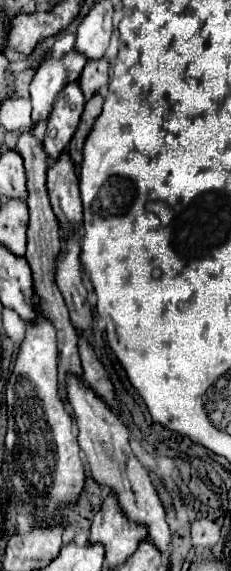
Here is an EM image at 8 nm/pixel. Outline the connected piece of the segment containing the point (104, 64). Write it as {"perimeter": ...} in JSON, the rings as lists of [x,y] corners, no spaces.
{"perimeter":[[[106,58],[86,62],[82,76],[80,76],[80,88],[82,88],[86,100],[90,100],[96,92],[100,92],[100,88],[104,84],[108,84],[108,80],[110,80],[108,70],[110,70],[110,64]]]}

